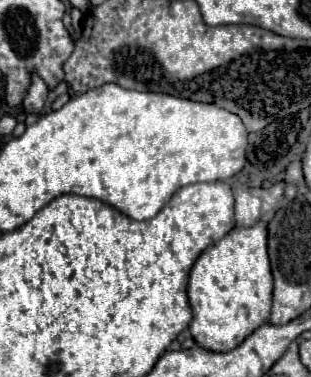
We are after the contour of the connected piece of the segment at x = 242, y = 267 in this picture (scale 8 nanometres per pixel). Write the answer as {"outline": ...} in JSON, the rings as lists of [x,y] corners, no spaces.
{"outline":[[[267,223],[233,227],[221,241],[207,247],[191,269],[187,293],[193,309],[189,331],[203,349],[231,351],[251,331],[267,323],[273,295],[271,265],[267,259]]]}

